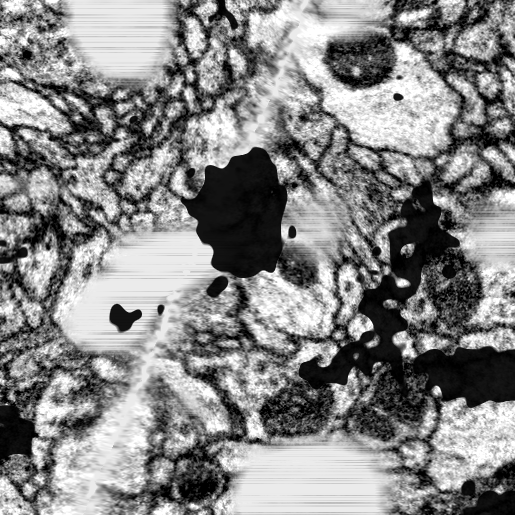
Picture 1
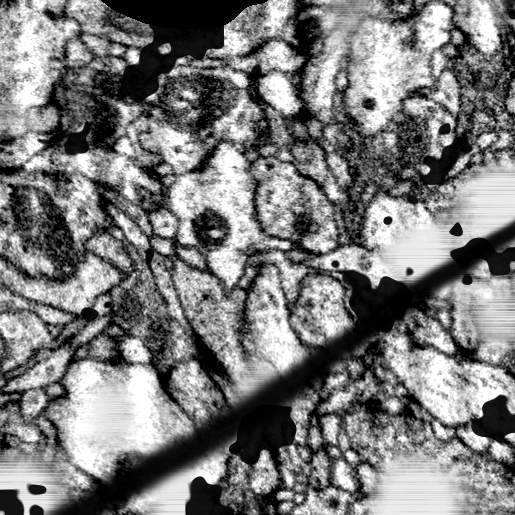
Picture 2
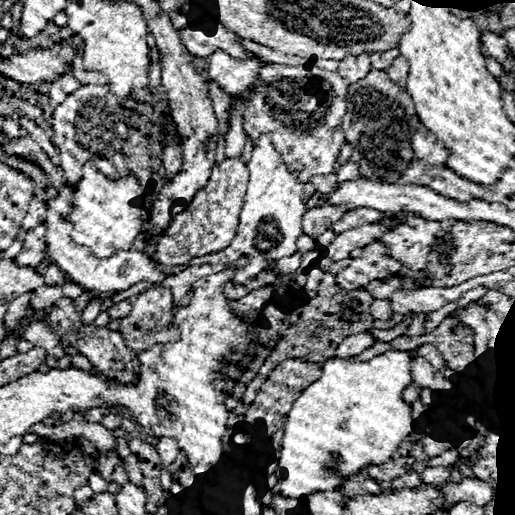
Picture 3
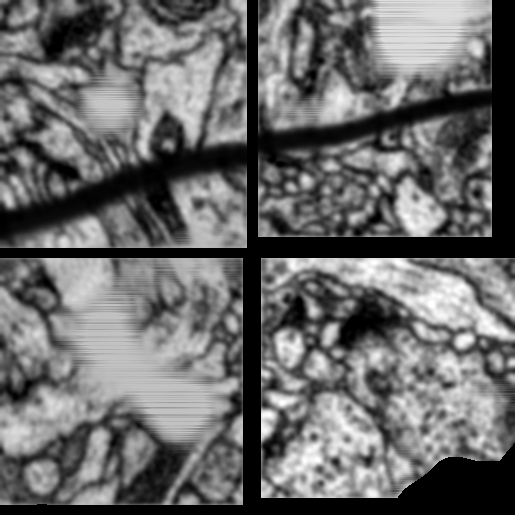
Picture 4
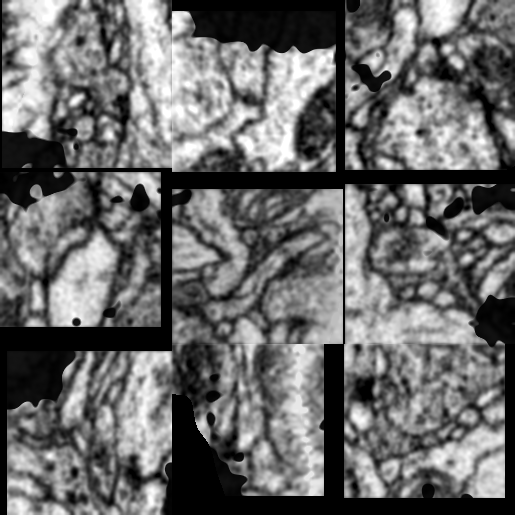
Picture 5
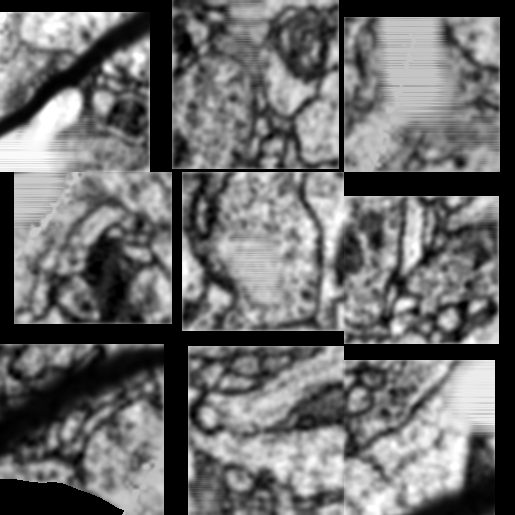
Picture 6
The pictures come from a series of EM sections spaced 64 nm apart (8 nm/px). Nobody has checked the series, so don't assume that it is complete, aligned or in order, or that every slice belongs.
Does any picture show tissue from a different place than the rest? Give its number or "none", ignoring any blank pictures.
none

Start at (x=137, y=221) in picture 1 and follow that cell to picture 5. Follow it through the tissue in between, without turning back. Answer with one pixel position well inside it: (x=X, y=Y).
(x=84, y=130)

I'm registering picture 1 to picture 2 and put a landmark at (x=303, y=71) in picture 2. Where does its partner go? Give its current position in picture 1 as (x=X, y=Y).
(x=198, y=442)

